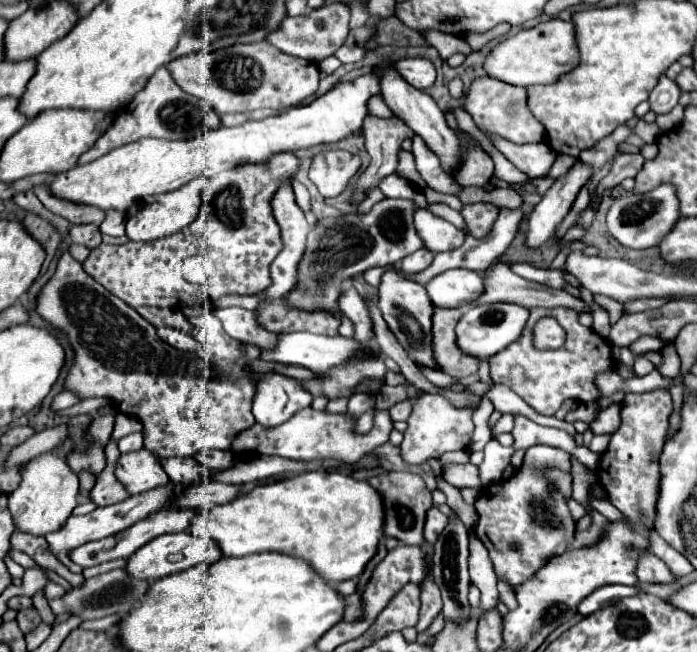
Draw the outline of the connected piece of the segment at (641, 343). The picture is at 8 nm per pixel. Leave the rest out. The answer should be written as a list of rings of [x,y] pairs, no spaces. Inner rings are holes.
[[[642,336],[642,338],[638,338],[634,344],[630,344],[630,352],[632,352],[634,356],[638,356],[638,354],[644,354],[644,352],[648,352],[648,350],[660,350],[664,344],[666,344],[666,342],[662,342],[660,338]]]

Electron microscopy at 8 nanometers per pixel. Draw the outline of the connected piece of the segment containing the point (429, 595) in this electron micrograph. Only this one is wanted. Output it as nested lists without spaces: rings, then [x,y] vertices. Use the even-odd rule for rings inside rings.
[[[428,572],[428,578],[424,578],[424,582],[420,582],[420,592],[422,592],[422,608],[420,608],[420,620],[416,624],[418,632],[428,628],[432,618],[442,610],[440,590],[432,578],[432,572]]]

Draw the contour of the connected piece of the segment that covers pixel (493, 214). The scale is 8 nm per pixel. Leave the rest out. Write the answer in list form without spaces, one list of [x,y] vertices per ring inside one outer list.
[[[476,202],[464,204],[460,214],[466,222],[466,234],[472,238],[484,238],[498,218],[498,208],[490,202]]]

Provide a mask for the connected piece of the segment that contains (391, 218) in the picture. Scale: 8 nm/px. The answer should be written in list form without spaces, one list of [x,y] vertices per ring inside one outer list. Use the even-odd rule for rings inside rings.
[[[384,198],[374,204],[368,214],[352,212],[336,218],[320,218],[308,232],[304,258],[300,260],[300,270],[296,274],[296,290],[284,296],[286,304],[294,310],[306,312],[326,310],[342,318],[338,300],[348,280],[368,268],[396,264],[404,256],[422,248],[422,240],[412,224],[414,208],[416,204],[412,200]]]

